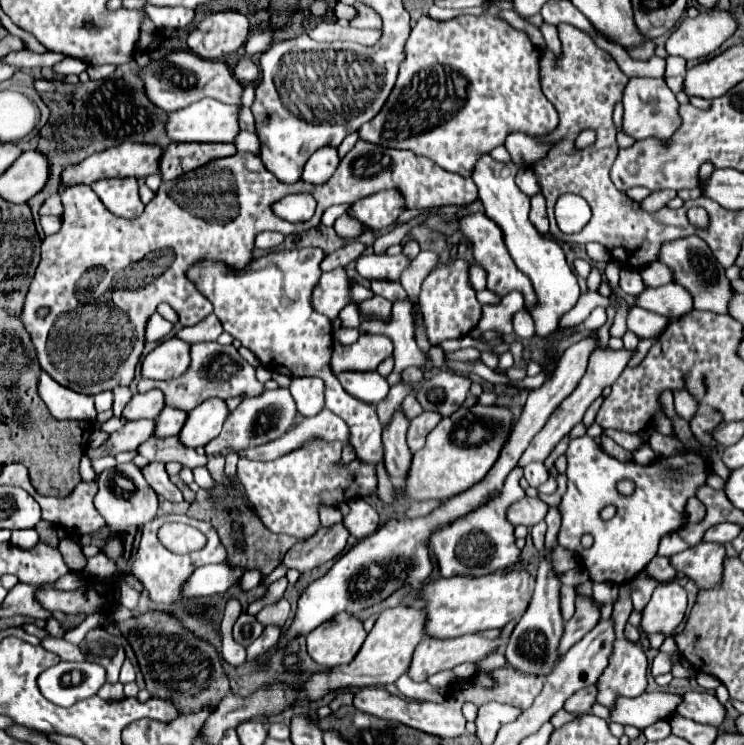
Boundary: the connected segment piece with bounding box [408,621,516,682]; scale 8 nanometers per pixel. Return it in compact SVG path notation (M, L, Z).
M514 621L508 623L502 628L500 636L494 638L494 640L482 638L482 636L478 636L478 634L464 634L464 636L458 636L458 638L444 638L444 640L426 636L426 638L418 644L418 648L416 648L416 652L414 652L414 658L412 658L408 676L410 676L414 682L424 682L424 680L428 680L432 674L436 674L436 672L452 670L454 666L458 666L458 664L462 664L462 662L476 662L476 660L480 660L480 658L484 658L484 656L496 652L498 648L502 648L502 644L508 640L508 636L512 634L515 625L516 622Z

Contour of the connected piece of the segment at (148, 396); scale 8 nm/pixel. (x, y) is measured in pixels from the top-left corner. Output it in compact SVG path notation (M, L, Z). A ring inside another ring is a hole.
M154 388L144 394L134 394L128 406L124 408L124 418L140 420L140 418L156 418L164 410L164 394L162 390Z

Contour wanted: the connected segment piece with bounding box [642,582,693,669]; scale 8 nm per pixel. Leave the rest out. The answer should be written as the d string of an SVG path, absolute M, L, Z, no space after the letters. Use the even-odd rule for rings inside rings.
M678 582L660 584L654 590L652 600L648 602L648 606L642 612L642 628L646 634L652 634L652 632L664 634L666 640L664 640L660 650L678 655L684 668L693 669L691 664L684 660L682 654L678 652L675 640L672 638L676 626L686 616L686 608L688 608L686 590Z

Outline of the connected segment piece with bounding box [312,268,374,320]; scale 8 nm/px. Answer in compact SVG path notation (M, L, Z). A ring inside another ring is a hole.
M338 268L322 273L312 292L312 306L320 314L326 314L326 318L334 320L338 312L352 300L362 302L368 298L374 298L374 292L370 288L360 288L360 284L350 286L344 268Z

